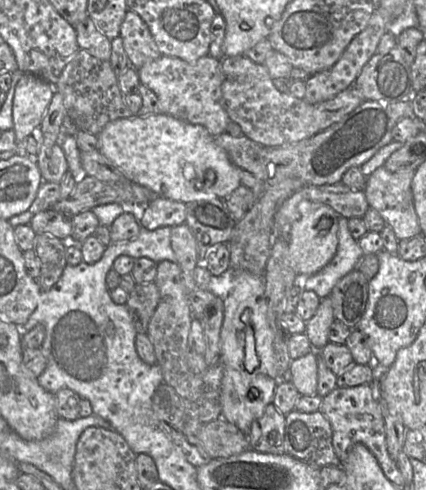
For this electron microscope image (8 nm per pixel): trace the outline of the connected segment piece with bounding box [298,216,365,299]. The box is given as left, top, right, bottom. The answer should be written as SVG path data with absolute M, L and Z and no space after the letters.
M348 219L338 220L338 248L332 260L317 273L300 278L298 284L305 291L315 292L320 299L330 297L333 287L346 274L356 269L365 255L358 240L353 238L348 228Z

